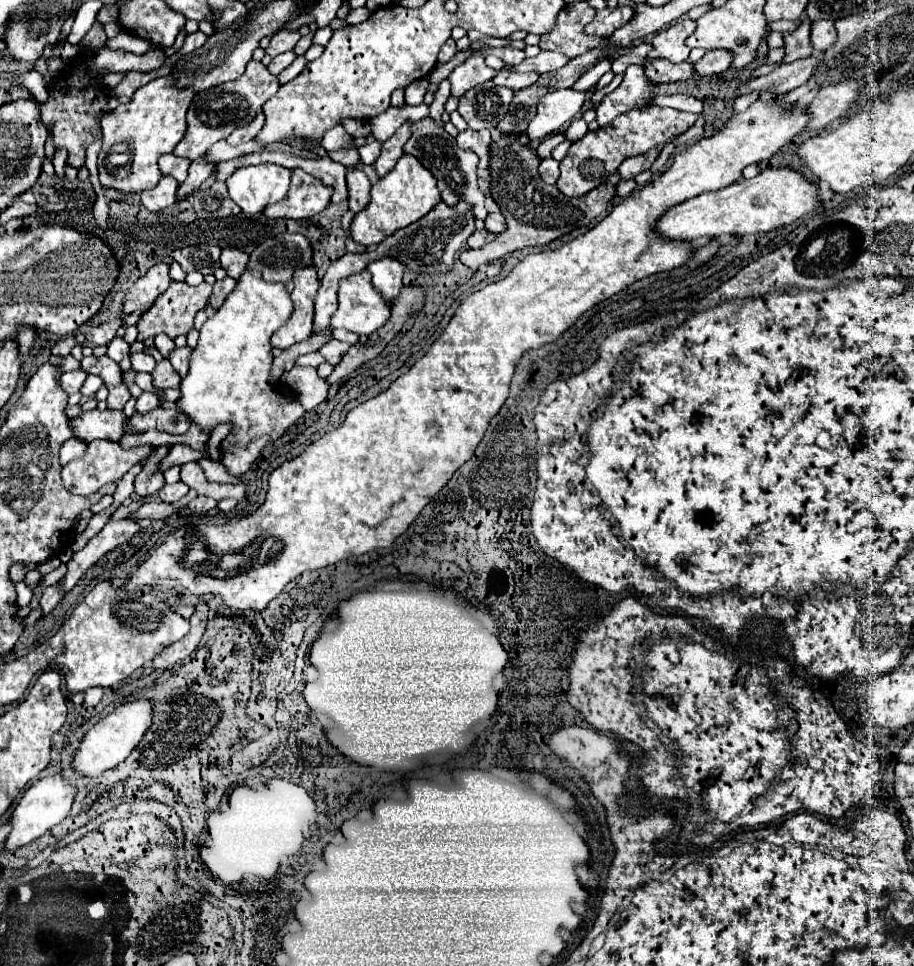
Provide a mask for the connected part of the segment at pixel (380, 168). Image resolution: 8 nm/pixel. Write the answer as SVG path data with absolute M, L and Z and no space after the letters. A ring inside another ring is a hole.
M403 123L403 125L397 129L397 133L383 143L381 155L379 155L377 161L373 163L377 177L385 177L385 175L395 167L397 159L403 155L403 145L405 145L405 141L409 139L409 125L411 125L411 123Z

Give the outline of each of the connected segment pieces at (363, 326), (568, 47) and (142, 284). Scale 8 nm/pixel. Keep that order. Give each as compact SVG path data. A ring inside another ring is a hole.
M367 269L341 279L337 299L339 309L331 317L331 327L345 327L357 335L371 335L389 319L389 303L373 287Z
M587 1L565 5L557 15L555 27L541 35L541 51L559 51L573 59L589 49L609 49L609 41L597 41L595 35L585 33L585 25L593 21L593 13L595 9Z
M157 263L155 267L151 267L143 277L139 277L139 281L135 281L123 299L123 313L145 313L149 309L149 305L155 303L155 299L167 291L171 279L169 279L169 265L165 263Z

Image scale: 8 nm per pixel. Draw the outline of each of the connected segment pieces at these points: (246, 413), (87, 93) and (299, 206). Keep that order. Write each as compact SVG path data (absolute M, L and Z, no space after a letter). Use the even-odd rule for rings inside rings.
M245 271L217 315L205 321L197 349L191 353L191 369L181 381L183 395L177 405L201 429L213 431L219 423L235 423L231 435L223 439L225 457L221 459L235 477L241 477L262 449L279 439L303 415L299 401L279 399L275 387L269 385L273 361L269 339L285 325L291 313L293 303L283 283L267 283L259 271Z
M107 47L95 51L95 53L83 53L75 61L69 63L65 73L57 77L57 87L51 93L47 103L39 103L41 107L41 119L45 125L53 123L53 145L63 147L69 151L67 163L73 167L85 165L85 149L101 139L99 121L103 117L101 109L107 105L107 89L101 85L101 75L111 71L153 71L165 65L167 53L161 49L149 49L145 55L133 55L127 51L111 51ZM91 73L97 73L97 77L89 77Z
M303 169L293 171L293 181L289 193L283 201L265 207L269 219L309 219L321 213L331 201L331 189L321 183L321 179L305 173Z

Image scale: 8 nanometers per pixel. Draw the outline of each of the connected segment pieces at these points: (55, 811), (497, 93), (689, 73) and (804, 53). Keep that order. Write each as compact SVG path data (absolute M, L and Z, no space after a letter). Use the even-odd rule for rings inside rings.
M51 775L51 777L43 777L43 779L35 781L25 791L25 795L19 801L19 805L13 811L13 817L11 817L13 829L11 829L11 833L7 837L5 847L9 851L13 851L17 847L23 847L23 845L35 841L37 837L41 837L45 831L49 831L57 823L61 823L69 815L69 809L73 805L75 793L77 793L77 789L67 779L63 779L61 775Z
M487 81L467 91L459 99L457 111L473 131L493 129L493 125L497 125L497 121L501 121L509 111L513 95L515 93L511 89L497 87L493 81Z
M653 59L649 65L645 65L645 75L655 85L675 83L675 81L687 81L689 77L693 77L693 65L687 63L687 61L673 65L669 61Z
M803 17L801 25L793 33L785 33L785 57L783 63L791 63L797 59L811 57L811 43L809 43L809 31L811 31L811 21Z

